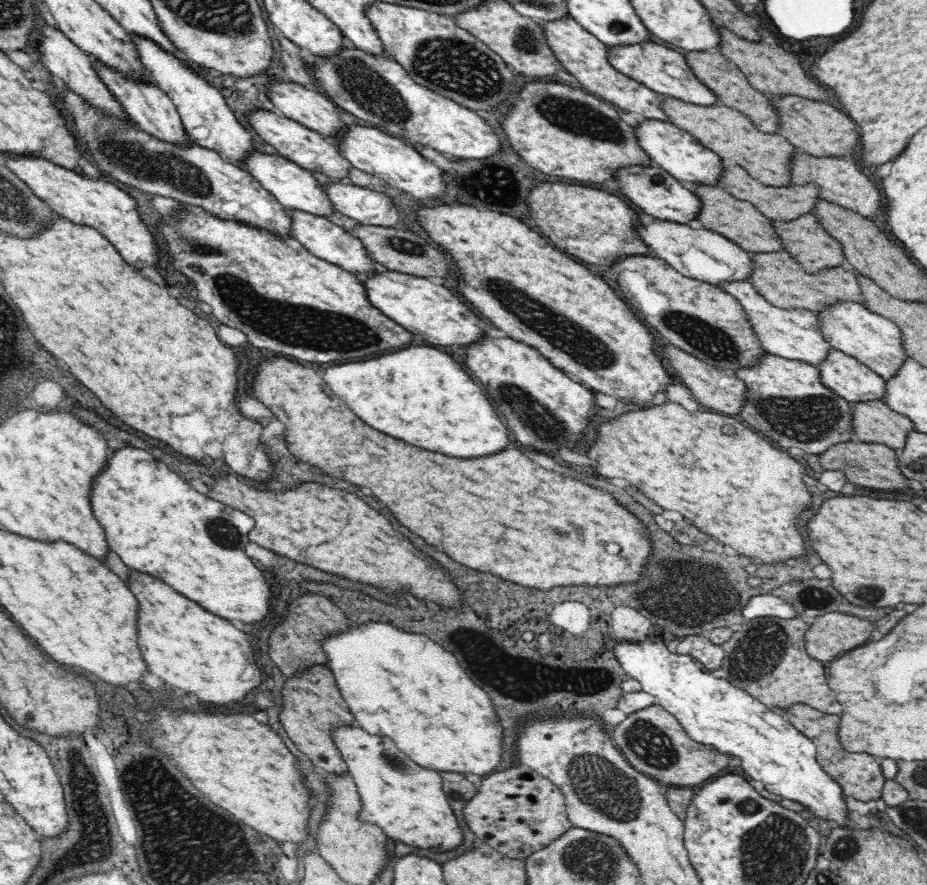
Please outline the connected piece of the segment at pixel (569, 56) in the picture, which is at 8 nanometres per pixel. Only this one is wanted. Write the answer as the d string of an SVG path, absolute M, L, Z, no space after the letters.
M572 17L542 21L540 25L545 32L546 42L553 49L554 56L562 63L568 74L572 74L584 86L586 91L592 95L600 96L600 99L613 106L619 106L626 112L633 113L636 117L669 121L668 116L661 109L658 93L651 91L641 82L622 74L622 72L618 72L618 69L609 63L607 45L590 34Z

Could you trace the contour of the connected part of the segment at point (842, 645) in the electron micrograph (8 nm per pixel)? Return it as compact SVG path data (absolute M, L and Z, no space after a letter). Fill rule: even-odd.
M838 611L822 613L810 621L805 632L806 650L810 657L827 664L864 645L874 628L875 623L859 616Z

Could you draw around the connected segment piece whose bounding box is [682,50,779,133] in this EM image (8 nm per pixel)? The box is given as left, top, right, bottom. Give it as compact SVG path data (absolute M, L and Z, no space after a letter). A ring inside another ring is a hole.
M687 51L682 52L686 62L690 65L692 72L702 81L714 94L720 104L739 110L751 120L751 123L764 133L777 133L779 127L779 116L777 110L771 103L770 96L756 90L739 70L738 66L725 55L716 51Z

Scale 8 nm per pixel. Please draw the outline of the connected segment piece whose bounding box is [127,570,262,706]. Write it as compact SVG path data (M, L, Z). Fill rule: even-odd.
M130 570L127 584L140 604L137 641L150 672L160 676L166 684L194 692L202 702L214 706L238 704L252 688L260 686L262 672L256 666L252 646L244 632L174 592L171 586L154 576Z

